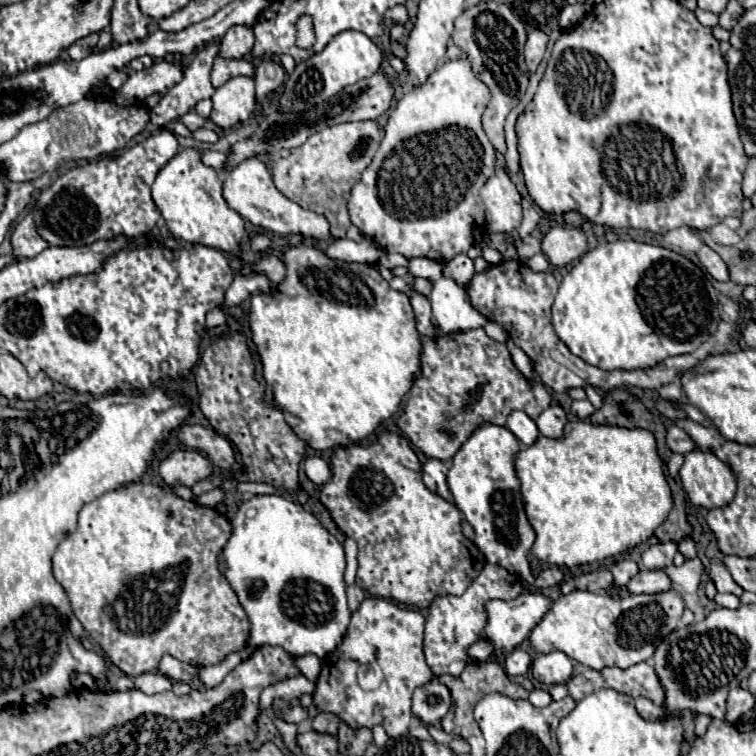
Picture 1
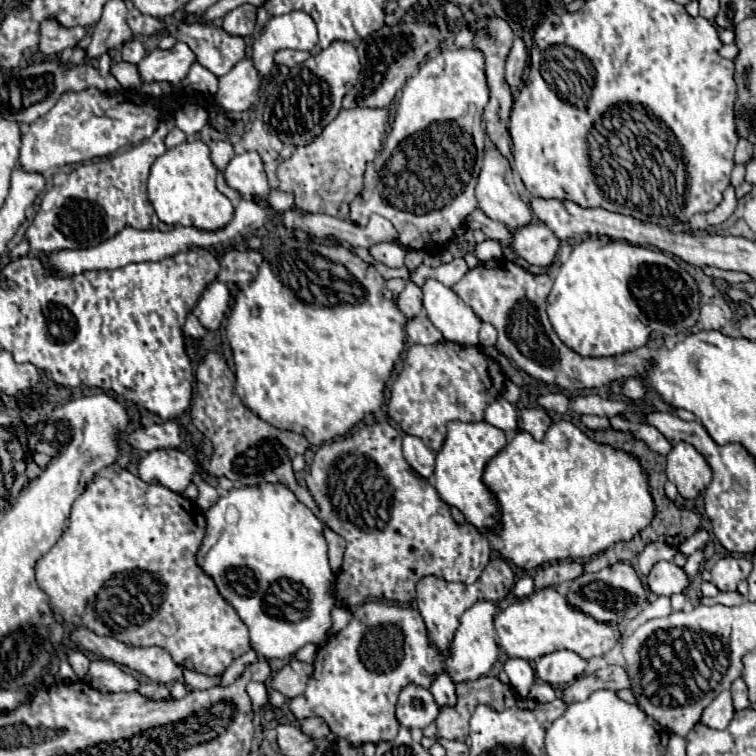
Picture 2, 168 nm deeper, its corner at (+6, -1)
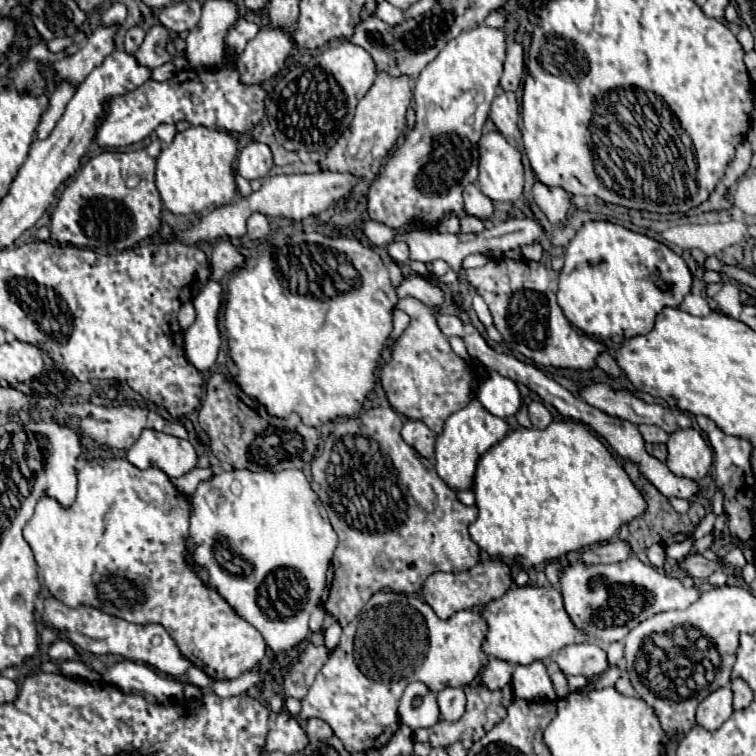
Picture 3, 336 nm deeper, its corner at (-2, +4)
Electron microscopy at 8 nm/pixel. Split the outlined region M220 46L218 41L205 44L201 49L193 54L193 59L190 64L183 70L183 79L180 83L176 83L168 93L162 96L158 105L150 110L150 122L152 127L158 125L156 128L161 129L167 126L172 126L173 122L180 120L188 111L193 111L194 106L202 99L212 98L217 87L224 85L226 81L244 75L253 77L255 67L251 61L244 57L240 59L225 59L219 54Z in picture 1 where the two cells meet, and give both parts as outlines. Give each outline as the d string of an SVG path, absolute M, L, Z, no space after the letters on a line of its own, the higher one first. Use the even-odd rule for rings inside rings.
M218 41L205 44L201 49L193 54L193 59L190 64L183 70L183 79L180 83L176 83L168 93L162 96L158 105L150 110L150 122L152 127L158 125L156 128L161 129L167 126L172 126L173 122L180 120L188 111L193 111L194 106L202 99L212 98L216 88L211 82L211 72L214 63L214 58L219 54L220 46Z
M220 54L214 58L214 63L211 72L211 82L213 87L221 87L226 81L237 77L238 75L244 75L247 77L253 77L255 73L255 67L251 61L244 57L240 59L225 59Z

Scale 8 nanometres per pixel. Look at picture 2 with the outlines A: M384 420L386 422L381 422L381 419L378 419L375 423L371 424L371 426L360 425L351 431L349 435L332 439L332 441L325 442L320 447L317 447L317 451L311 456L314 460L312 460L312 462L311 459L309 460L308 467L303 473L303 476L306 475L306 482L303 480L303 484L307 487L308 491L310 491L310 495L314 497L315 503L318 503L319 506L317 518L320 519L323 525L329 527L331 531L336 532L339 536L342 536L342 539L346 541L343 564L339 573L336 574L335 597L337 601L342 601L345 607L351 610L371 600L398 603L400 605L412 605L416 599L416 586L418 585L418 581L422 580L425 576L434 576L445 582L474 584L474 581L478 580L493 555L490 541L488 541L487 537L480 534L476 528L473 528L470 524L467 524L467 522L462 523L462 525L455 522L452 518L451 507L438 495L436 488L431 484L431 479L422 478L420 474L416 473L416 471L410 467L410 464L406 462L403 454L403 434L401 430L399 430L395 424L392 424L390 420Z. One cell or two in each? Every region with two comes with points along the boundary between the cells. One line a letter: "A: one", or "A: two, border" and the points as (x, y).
A: one

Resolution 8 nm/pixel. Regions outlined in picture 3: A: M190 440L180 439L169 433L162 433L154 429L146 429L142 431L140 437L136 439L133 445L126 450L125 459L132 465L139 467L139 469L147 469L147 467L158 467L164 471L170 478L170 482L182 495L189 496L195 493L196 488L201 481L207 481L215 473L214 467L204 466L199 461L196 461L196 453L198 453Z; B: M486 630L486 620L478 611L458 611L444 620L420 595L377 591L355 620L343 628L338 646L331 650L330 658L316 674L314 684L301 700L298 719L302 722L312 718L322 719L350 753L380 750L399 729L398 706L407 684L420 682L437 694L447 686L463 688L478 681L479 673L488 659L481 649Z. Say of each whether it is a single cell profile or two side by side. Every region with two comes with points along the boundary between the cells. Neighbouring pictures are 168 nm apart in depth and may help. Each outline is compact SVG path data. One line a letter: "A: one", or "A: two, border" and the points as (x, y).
A: two, border (198, 463), (188, 472), (170, 478)
B: one

